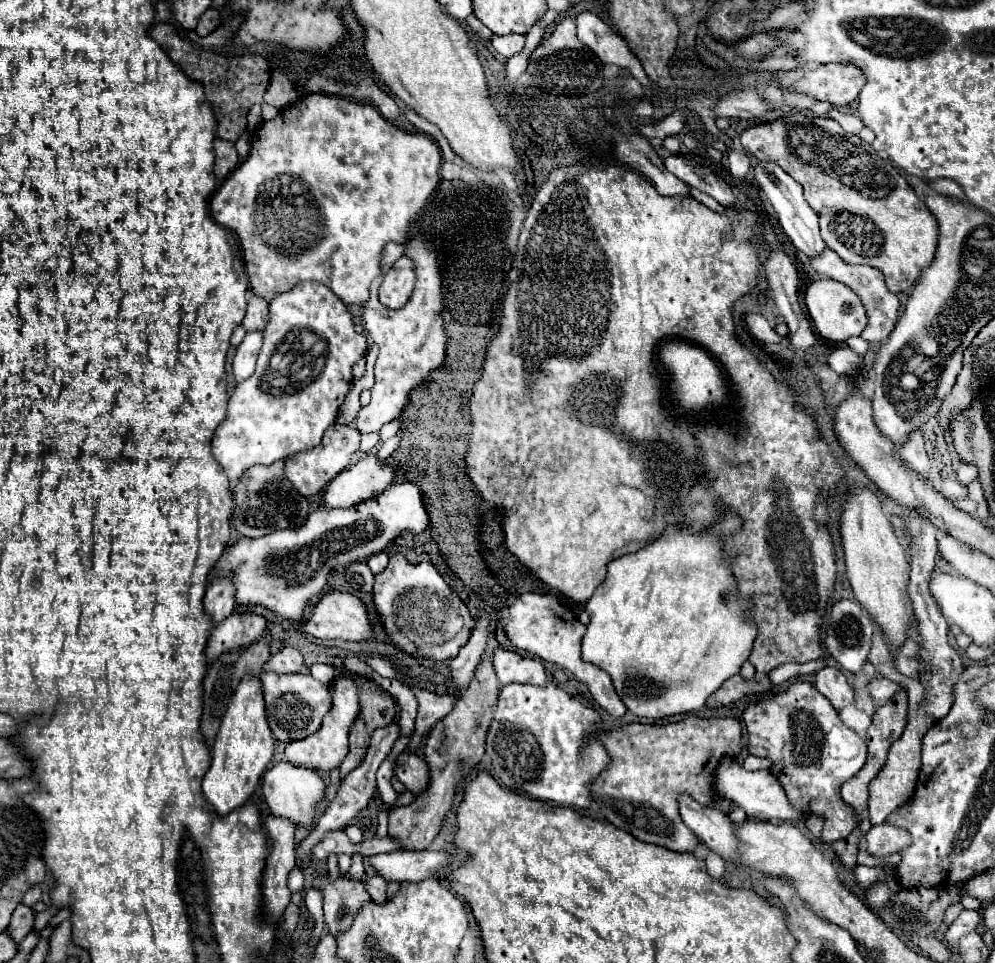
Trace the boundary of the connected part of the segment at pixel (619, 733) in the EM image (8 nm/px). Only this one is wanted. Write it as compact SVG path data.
M688 717L676 723L666 725L648 725L648 723L628 723L620 729L602 731L600 733L602 743L606 745L612 763L606 769L602 777L598 777L592 783L592 793L596 793L598 807L606 815L606 819L616 825L618 829L626 829L632 837L666 847L670 851L678 853L694 853L700 845L700 839L684 825L680 813L678 813L678 799L680 795L690 795L700 805L713 806L720 799L716 793L712 793L712 775L718 765L718 761L724 755L736 757L742 749L742 727L736 719L720 719L720 717Z

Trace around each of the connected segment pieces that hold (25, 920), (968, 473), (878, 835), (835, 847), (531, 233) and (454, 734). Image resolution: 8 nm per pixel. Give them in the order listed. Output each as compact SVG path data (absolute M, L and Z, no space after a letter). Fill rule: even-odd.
M18 905L14 915L12 915L12 921L8 925L8 933L12 933L12 939L16 943L20 943L34 927L34 911L32 907L28 905Z
M960 463L956 473L958 473L958 481L962 485L970 485L970 481L976 477L976 469L972 465L968 465L968 463Z
M880 823L866 833L866 849L878 857L896 853L904 849L908 843L910 843L910 835L904 829L892 827L888 823Z
M856 827L854 833L850 833L846 839L842 839L842 841L838 841L838 843L832 843L832 845L828 845L828 847L838 855L838 859L842 861L842 865L846 865L846 867L852 869L852 867L856 865L858 839L860 839L860 829Z
M580 163L564 165L552 169L548 181L542 185L538 195L528 209L528 217L524 221L524 229L520 233L518 243L518 281L514 281L508 289L508 297L502 309L502 325L498 337L490 343L482 379L474 385L474 395L470 401L472 413L472 435L470 435L470 451L466 455L466 473L476 483L482 497L494 505L504 507L504 541L506 547L546 585L558 589L566 597L578 603L586 603L592 597L594 587L600 585L606 573L606 565L622 555L634 553L644 547L648 541L654 541L662 535L668 523L676 523L686 519L690 527L702 529L716 521L718 513L714 503L720 499L724 505L730 505L744 521L744 531L728 539L728 553L734 557L732 567L740 581L742 595L754 595L754 613L752 619L758 625L758 637L754 641L752 657L748 659L754 669L756 677L752 681L744 681L740 675L726 681L720 691L708 697L708 707L730 705L732 701L740 699L748 693L764 693L772 687L768 681L768 671L782 665L782 663L806 663L824 655L820 647L818 627L820 617L828 603L828 589L834 587L836 581L836 565L834 565L834 547L826 529L818 527L812 519L812 509L816 503L816 495L822 489L834 489L834 485L844 477L842 467L836 463L832 453L828 451L826 443L816 433L816 423L810 411L796 407L794 397L788 393L784 385L780 385L770 371L766 371L760 361L734 337L734 321L732 321L732 305L744 293L748 293L760 277L760 257L758 245L750 243L760 237L756 229L758 215L750 211L734 211L726 209L726 215L718 215L698 203L696 199L676 199L676 197L662 197L656 193L654 185L642 177L638 171L625 168L621 165L609 165L604 169L594 169ZM732 229L732 239L722 241L722 235ZM668 337L682 337L690 343L696 343L708 353L712 353L730 377L738 399L734 401L736 407L736 421L724 425L696 425L690 421L674 419L668 409L664 409L662 401L662 375L654 365L654 353L662 339Z
M484 659L478 665L478 671L474 679L470 681L466 693L456 701L454 709L438 721L432 731L426 737L424 743L424 755L430 767L430 787L424 795L416 797L408 807L394 807L390 811L390 823L388 823L388 835L398 839L406 849L428 849L432 839L438 835L442 821L446 813L452 807L458 783L466 779L468 771L480 761L484 755L484 741L486 741L486 731L492 721L492 711L496 707L498 699L498 677L490 665L488 659Z

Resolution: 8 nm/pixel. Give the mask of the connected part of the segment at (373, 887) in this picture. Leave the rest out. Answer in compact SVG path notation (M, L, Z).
M372 873L368 879L364 879L364 885L376 903L386 901L386 881L382 881L382 877L378 877L378 873Z

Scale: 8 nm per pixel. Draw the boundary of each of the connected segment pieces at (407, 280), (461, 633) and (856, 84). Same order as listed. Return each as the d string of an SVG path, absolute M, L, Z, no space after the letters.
M404 255L384 275L384 281L380 285L380 303L384 303L388 309L400 309L412 297L414 285L416 265L408 255Z
M402 553L390 557L388 567L376 575L374 605L382 615L382 623L394 645L414 657L426 659L452 659L470 639L476 627L474 617L462 603L456 591L442 579L432 563L408 563Z
M828 63L806 73L792 87L798 93L808 93L820 101L844 107L858 99L858 93L864 87L864 75L856 65Z

